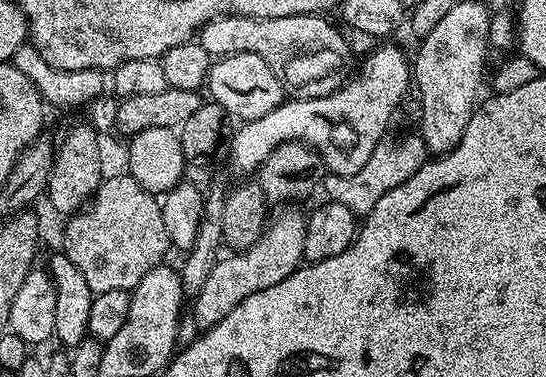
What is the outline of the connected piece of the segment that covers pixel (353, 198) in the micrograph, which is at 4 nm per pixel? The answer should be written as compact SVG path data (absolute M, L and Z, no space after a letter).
M421 132L406 133L398 138L387 135L382 138L376 151L372 151L368 163L364 163L364 167L356 171L356 175L345 177L330 173L327 176L325 196L342 204L343 207L348 207L348 211L355 215L365 215L372 211L372 207L376 207L376 203L380 203L383 195L388 195L388 191L392 191L392 187L400 187L400 183L412 179L412 175L416 175L416 171L420 171L420 167L427 160L428 150Z

